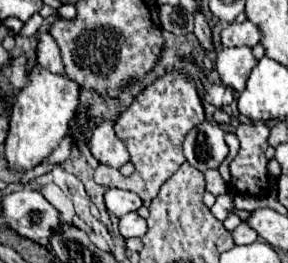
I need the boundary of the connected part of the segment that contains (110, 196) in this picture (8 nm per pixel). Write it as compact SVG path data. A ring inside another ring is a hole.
M107 188L105 190L105 204L107 204L107 210L109 214L121 218L129 212L135 212L143 202L141 198L131 192L131 190L121 190L121 188Z

